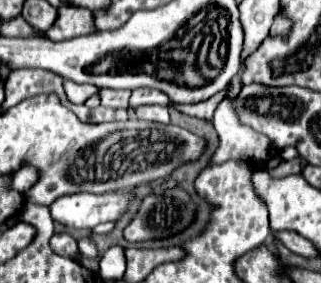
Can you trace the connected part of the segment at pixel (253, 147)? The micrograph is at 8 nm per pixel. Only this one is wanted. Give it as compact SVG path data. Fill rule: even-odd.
M242 69L232 79L232 87L230 87L228 97L218 105L218 109L214 113L212 123L214 123L214 129L216 129L218 137L220 137L220 145L212 153L212 157L210 157L206 167L220 165L220 163L224 163L228 159L266 161L268 157L274 155L274 149L270 147L268 139L258 135L254 129L238 123L236 111L230 105L232 95L236 95L240 91L240 75L242 75Z

